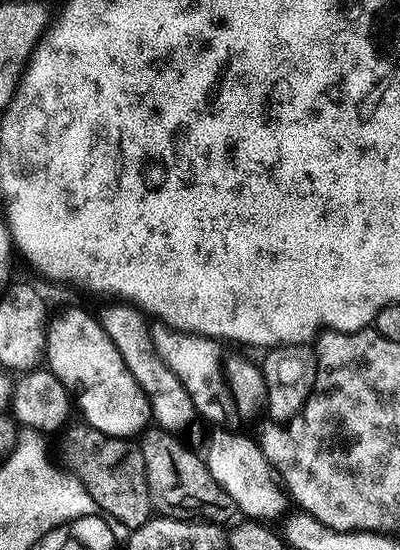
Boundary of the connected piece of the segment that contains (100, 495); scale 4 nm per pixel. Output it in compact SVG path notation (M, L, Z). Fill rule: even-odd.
M78 422L75 428L69 428L61 433L61 463L65 471L85 486L88 494L92 494L92 498L98 503L99 509L111 521L119 520L126 530L142 527L149 522L152 518L152 505L141 447L133 439L109 436L85 422Z

